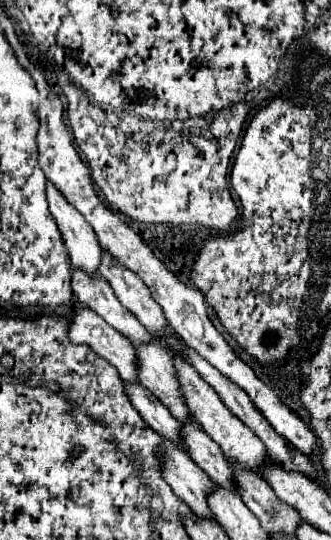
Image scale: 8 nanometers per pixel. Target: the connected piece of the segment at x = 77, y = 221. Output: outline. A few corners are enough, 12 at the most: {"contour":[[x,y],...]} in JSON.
{"contour":[[51,184],[47,202],[71,272],[95,274],[101,248],[93,228]]}

